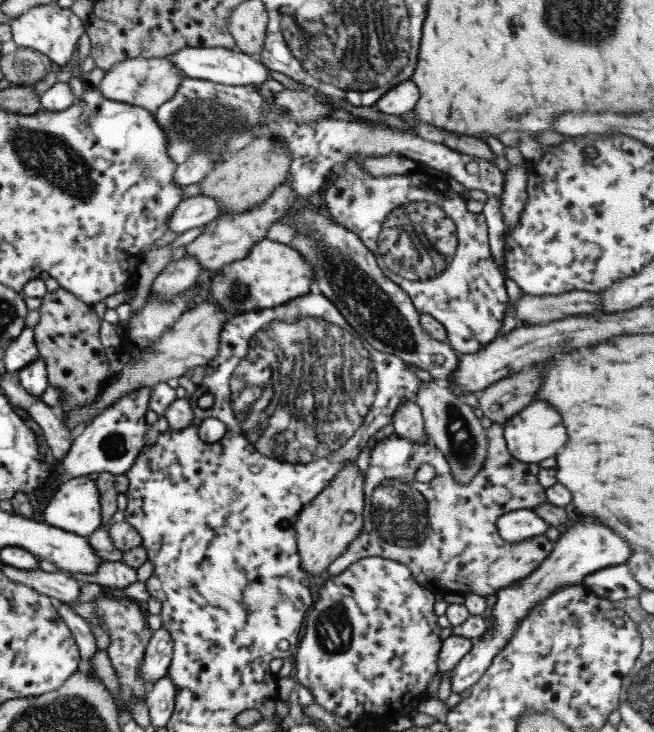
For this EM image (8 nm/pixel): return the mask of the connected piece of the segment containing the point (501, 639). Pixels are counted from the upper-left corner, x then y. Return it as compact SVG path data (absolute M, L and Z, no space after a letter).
M574 515L570 527L563 534L559 534L558 539L552 543L551 551L541 564L537 565L525 578L517 579L508 587L496 590L495 603L491 606L490 615L493 616L493 623L485 629L485 633L473 641L469 653L448 671L451 693L459 695L479 681L485 670L488 670L494 656L509 642L519 620L525 618L537 602L548 598L561 586L582 584L583 578L594 575L601 568L627 562L633 551L627 546L627 542L621 540L617 534L613 534L609 528L605 528L601 522L593 522L593 520L589 522L587 518Z

